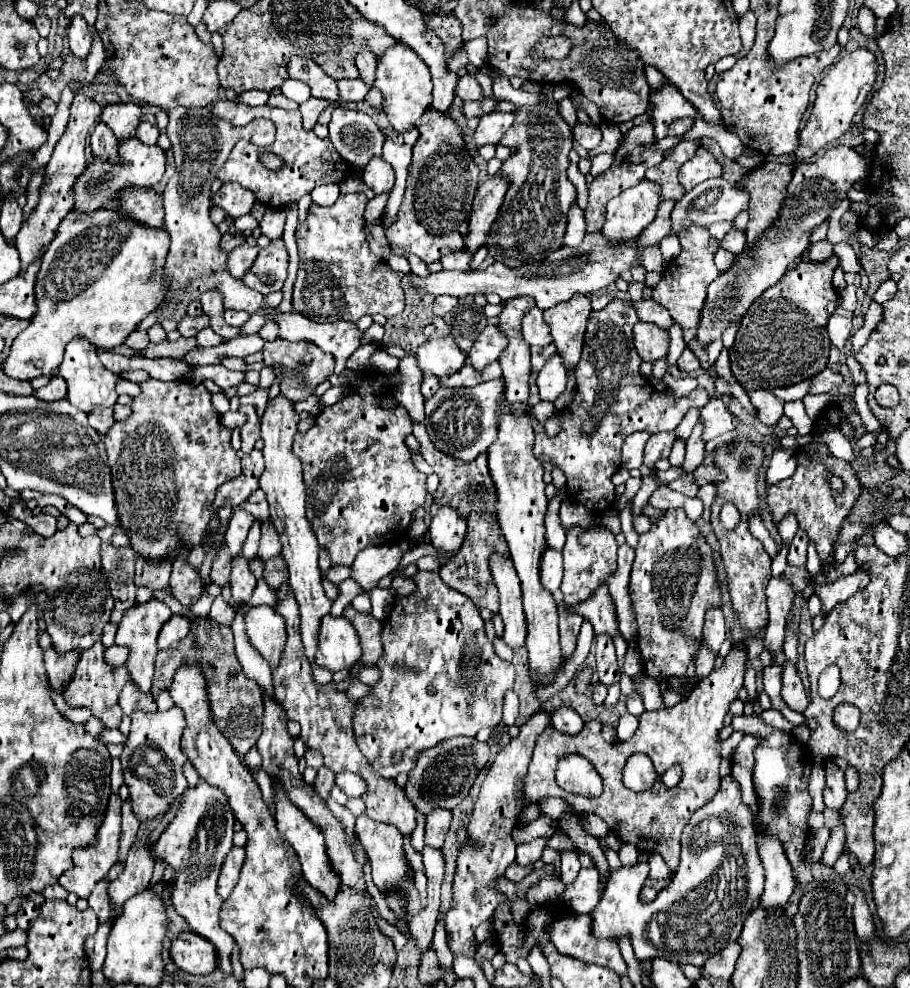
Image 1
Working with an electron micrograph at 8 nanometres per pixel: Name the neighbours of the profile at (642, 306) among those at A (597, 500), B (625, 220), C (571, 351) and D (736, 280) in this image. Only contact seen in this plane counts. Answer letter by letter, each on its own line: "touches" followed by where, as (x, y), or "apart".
A: touches (634, 310)
B: apart
C: apart
D: apart

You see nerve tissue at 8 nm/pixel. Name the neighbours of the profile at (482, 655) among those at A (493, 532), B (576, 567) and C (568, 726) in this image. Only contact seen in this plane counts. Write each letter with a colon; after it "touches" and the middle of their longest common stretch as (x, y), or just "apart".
A: touches (457, 591)
B: apart
C: apart

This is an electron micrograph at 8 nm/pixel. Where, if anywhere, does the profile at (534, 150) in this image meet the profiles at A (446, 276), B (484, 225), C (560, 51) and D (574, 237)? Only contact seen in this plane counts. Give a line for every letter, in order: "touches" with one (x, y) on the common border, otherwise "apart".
A: touches (508, 265)
B: touches (501, 204)
C: apart
D: touches (567, 223)

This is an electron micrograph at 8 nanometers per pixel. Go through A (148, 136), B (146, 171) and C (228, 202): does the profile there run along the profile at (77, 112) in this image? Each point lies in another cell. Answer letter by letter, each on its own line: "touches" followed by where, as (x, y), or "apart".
A: apart
B: touches (72, 188)
C: apart

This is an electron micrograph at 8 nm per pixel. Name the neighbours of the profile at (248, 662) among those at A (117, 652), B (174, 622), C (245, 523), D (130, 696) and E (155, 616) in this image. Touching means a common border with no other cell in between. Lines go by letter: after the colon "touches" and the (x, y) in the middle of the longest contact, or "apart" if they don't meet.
A: apart
B: apart
C: apart
D: apart
E: apart

